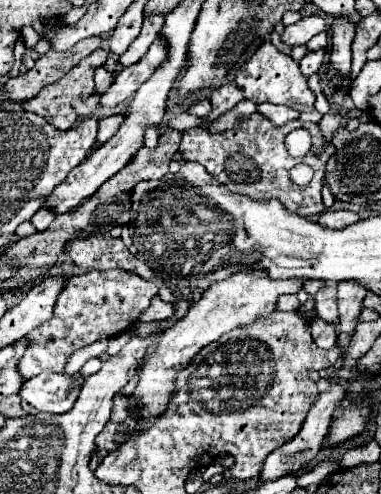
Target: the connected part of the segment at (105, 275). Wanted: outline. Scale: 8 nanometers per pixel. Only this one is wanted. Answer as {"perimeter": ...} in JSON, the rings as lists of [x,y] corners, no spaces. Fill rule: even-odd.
{"perimeter":[[[122,268],[90,270],[80,276],[72,276],[54,306],[54,316],[26,336],[30,346],[20,358],[20,374],[28,380],[46,370],[62,372],[68,356],[74,350],[102,338],[112,338],[138,322],[140,314],[150,306],[154,294],[158,294],[156,282],[144,280],[142,276]]]}

